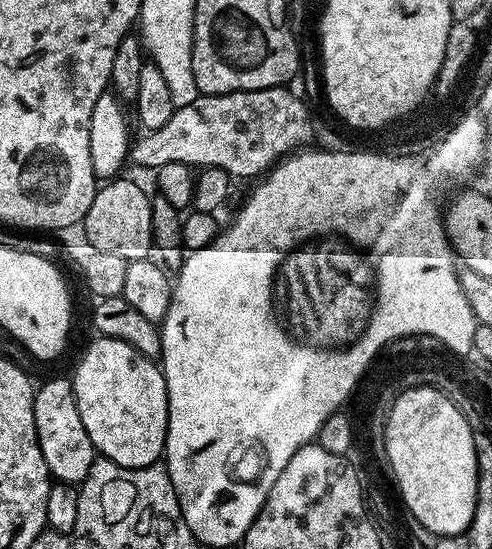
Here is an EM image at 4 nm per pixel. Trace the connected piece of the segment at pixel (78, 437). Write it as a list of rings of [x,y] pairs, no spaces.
[[[67,375],[56,376],[53,380],[48,380],[44,385],[35,389],[34,398],[34,426],[38,434],[38,446],[42,450],[42,458],[46,458],[48,475],[53,481],[79,486],[88,477],[88,471],[92,461],[97,459],[98,453],[92,447],[90,434],[86,434],[86,426],[82,426],[82,414],[78,414],[78,402],[72,389],[71,379]]]

